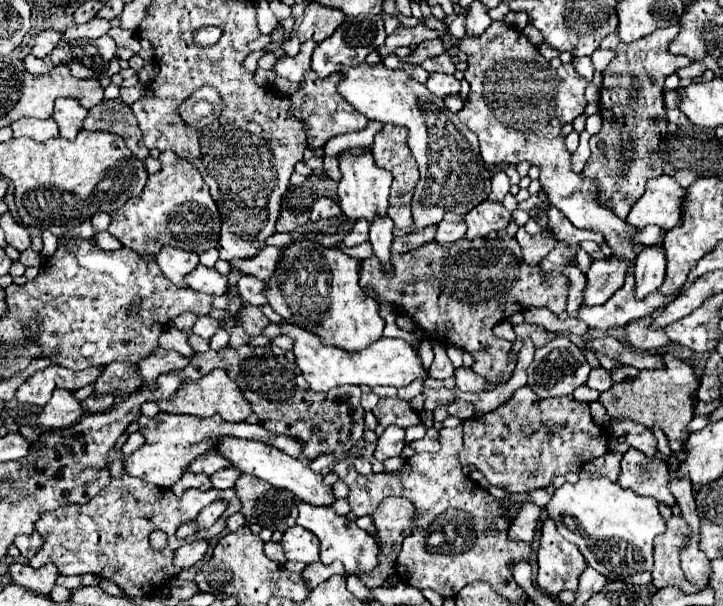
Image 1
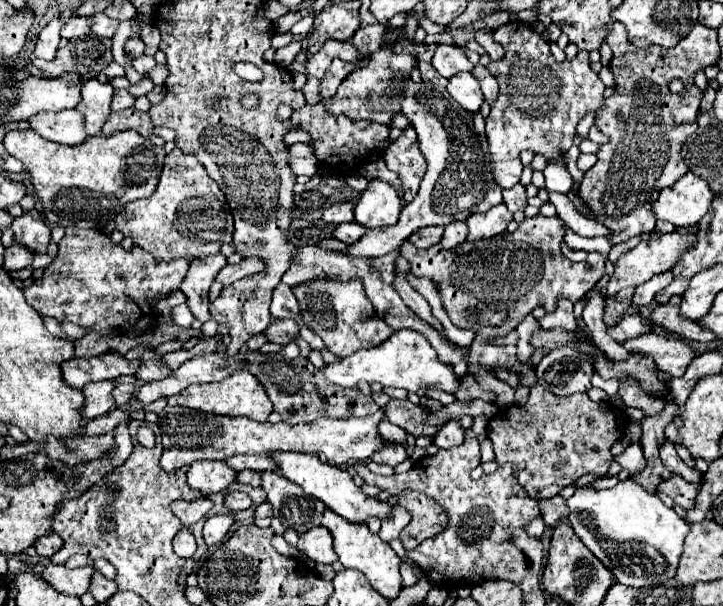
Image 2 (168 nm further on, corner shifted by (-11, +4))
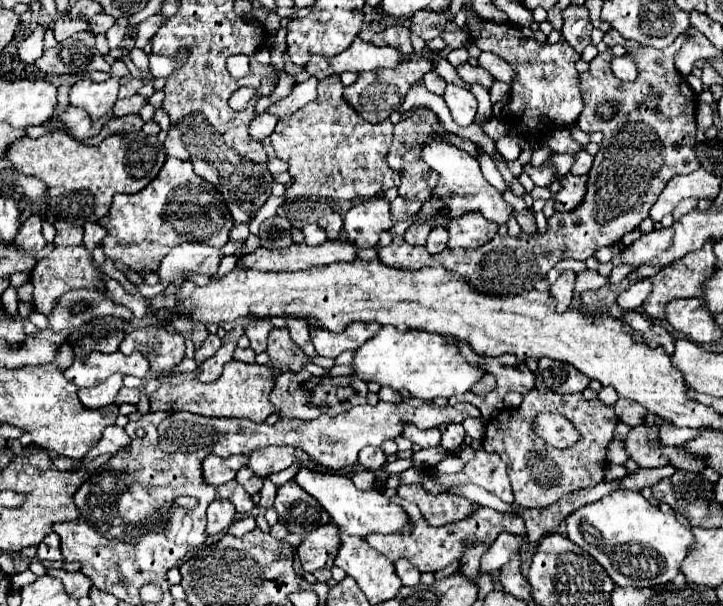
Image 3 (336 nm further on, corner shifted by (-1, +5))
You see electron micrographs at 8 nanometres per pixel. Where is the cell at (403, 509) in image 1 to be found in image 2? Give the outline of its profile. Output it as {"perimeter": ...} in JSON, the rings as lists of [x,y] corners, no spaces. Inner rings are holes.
{"perimeter":[[[403,491],[399,495],[399,505],[405,507],[407,511],[411,511],[411,515],[413,515],[411,523],[403,529],[403,533],[399,537],[405,549],[413,549],[427,537],[439,535],[449,523],[443,507],[435,499],[427,497],[425,493]]]}

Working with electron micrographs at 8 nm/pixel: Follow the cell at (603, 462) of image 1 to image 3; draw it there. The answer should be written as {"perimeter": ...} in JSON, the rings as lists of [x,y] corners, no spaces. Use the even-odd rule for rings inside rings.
{"perimeter":[[[635,426],[629,430],[627,440],[625,440],[625,452],[629,454],[631,460],[635,460],[641,468],[659,468],[669,464],[669,460],[661,454],[659,450],[659,426],[657,430],[653,430],[655,434],[649,434],[649,430],[645,430],[645,426]],[[649,438],[655,440],[655,448],[649,446]]]}

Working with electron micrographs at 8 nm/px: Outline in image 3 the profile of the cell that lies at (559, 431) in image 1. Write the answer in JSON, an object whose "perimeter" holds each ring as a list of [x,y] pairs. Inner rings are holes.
{"perimeter":[[[529,390],[523,394],[519,408],[507,408],[497,418],[487,422],[483,448],[487,452],[497,452],[507,464],[507,474],[515,494],[515,504],[523,508],[545,508],[559,502],[565,494],[595,486],[603,482],[605,476],[605,448],[613,438],[615,424],[619,422],[613,406],[605,406],[601,400],[585,400],[583,394],[545,394],[539,390]],[[541,412],[557,412],[565,416],[573,428],[579,432],[579,440],[565,448],[553,448],[535,432],[535,418]]]}

